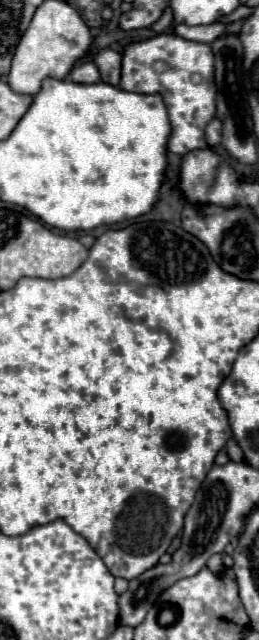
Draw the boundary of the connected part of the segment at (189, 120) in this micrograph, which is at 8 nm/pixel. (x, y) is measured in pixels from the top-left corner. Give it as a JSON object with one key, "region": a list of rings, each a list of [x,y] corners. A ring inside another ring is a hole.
{"region":[[[160,34],[144,42],[130,44],[122,54],[122,80],[120,88],[128,92],[158,92],[168,108],[172,136],[168,140],[168,152],[184,156],[192,150],[206,148],[204,128],[216,116],[216,90],[214,90],[214,54],[208,44],[184,40],[174,34]],[[166,60],[172,64],[166,72],[156,72],[152,64]]]}

